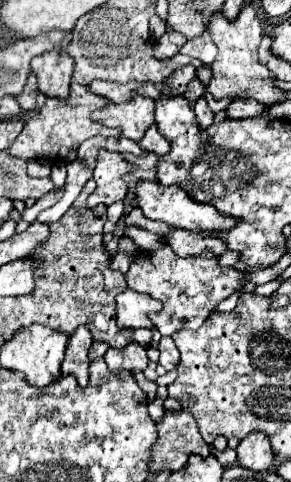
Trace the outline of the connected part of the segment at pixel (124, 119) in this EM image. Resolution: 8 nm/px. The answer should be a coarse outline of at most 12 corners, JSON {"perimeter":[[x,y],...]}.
{"perimeter":[[156,100],[128,104],[96,110],[92,120],[140,142],[154,124]]}

